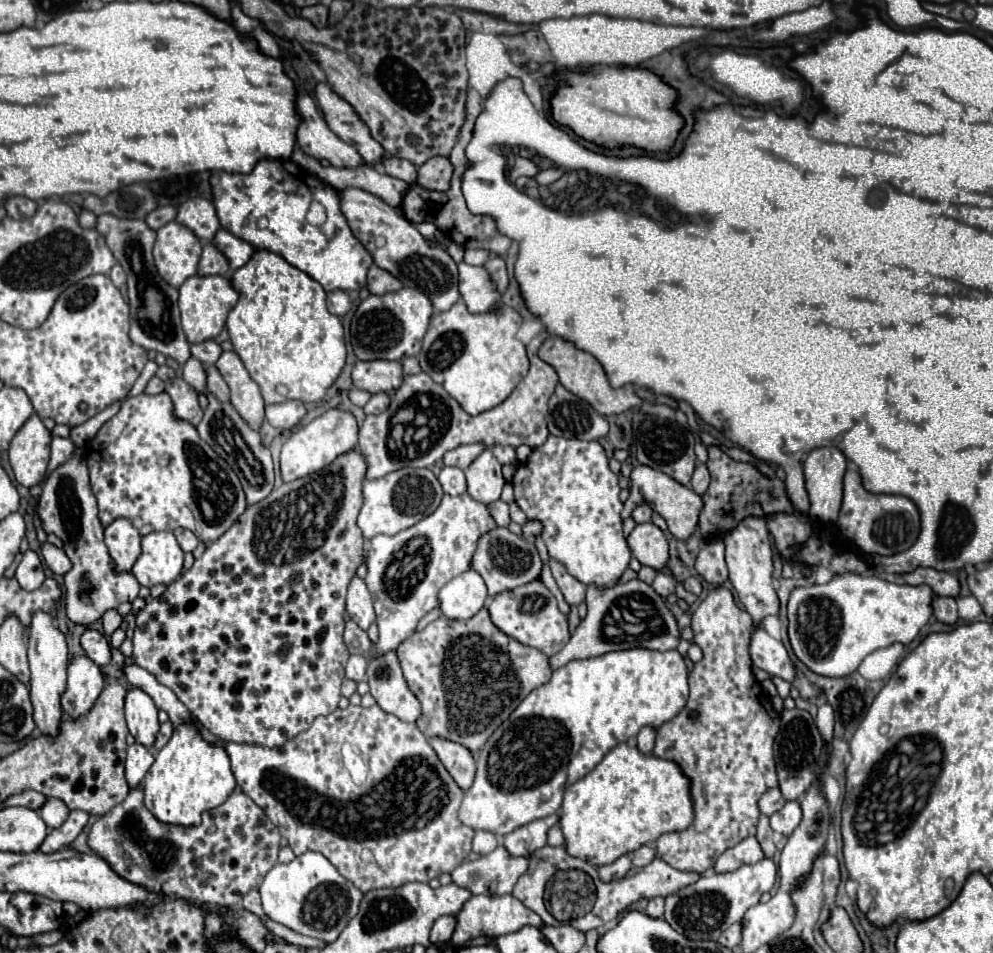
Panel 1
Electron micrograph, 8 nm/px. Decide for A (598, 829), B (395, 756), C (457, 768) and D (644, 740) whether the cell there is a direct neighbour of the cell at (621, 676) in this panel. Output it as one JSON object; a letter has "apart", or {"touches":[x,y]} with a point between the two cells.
{"A":{"touches":[613,747]},"B":{"touches":[459,817]},"C":{"touches":[474,774]},"D":{"touches":[642,728]}}

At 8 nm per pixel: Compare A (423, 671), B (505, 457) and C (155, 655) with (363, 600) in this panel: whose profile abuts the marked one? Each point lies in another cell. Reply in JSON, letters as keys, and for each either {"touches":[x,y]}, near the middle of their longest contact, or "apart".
{"A":"apart","B":"apart","C":{"touches":[346,597]}}

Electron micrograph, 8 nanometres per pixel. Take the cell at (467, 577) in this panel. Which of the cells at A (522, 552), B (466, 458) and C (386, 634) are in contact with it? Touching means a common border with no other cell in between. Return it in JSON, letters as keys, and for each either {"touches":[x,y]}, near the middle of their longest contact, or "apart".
{"A":{"touches":[483,580]},"B":"apart","C":{"touches":[447,582]}}

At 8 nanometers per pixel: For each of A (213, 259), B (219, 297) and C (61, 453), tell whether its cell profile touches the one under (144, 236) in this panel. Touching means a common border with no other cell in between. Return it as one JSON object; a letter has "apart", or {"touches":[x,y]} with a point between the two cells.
{"A":"apart","B":{"touches":[180,318]},"C":"apart"}

